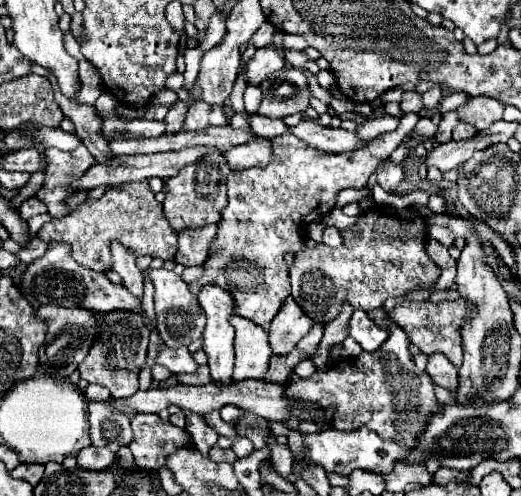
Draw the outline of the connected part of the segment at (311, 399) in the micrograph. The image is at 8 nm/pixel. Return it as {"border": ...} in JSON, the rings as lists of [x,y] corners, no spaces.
{"border":[[[384,307],[372,309],[368,315],[388,333],[388,339],[376,351],[362,351],[356,359],[334,363],[306,379],[300,379],[294,373],[284,395],[288,401],[300,405],[332,407],[336,403],[332,417],[334,429],[346,431],[346,427],[352,427],[356,421],[374,427],[374,431],[380,429],[380,435],[386,435],[386,439],[390,435],[414,435],[414,431],[422,431],[422,423],[426,423],[426,415],[430,413],[430,407],[434,407],[434,387],[426,371],[416,369],[408,351],[410,341],[406,339],[406,333],[390,319]]]}

